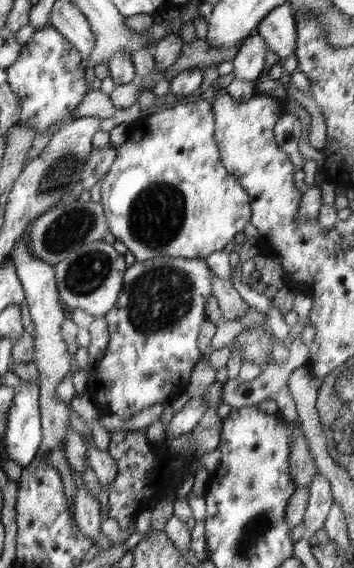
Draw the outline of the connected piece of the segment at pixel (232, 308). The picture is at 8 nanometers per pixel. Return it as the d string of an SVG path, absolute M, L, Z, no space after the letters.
M214 274L212 278L212 295L217 298L222 316L229 321L239 320L249 310L249 304L237 293L230 280L219 279Z

